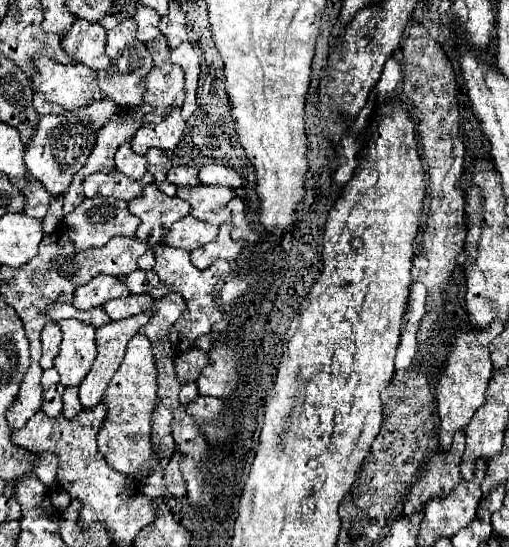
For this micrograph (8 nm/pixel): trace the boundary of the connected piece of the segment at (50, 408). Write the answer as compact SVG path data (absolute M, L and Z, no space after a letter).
M55 384L49 390L45 390L45 394L43 394L45 404L43 404L41 410L47 416L53 418L53 416L61 416L63 414L63 390L65 390L63 384Z

